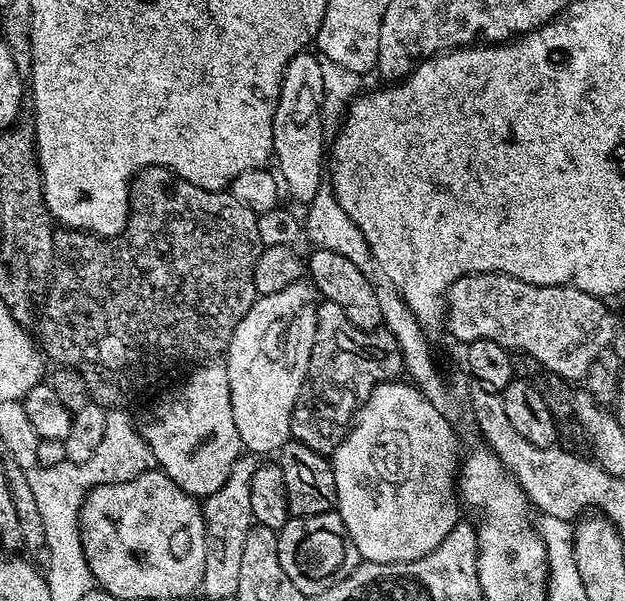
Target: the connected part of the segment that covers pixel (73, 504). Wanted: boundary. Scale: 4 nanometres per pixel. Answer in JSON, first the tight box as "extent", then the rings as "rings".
{"extent":[27,410,151,528],"rings":[[[110,410],[106,414],[104,426],[104,442],[92,458],[83,464],[57,462],[46,467],[39,466],[27,471],[28,483],[32,486],[33,497],[43,520],[54,520],[54,524],[62,524],[62,528],[74,528],[74,522],[80,518],[82,502],[86,494],[97,484],[112,484],[119,480],[133,480],[140,473],[151,467],[150,447],[141,431],[130,421],[129,411]]]}

